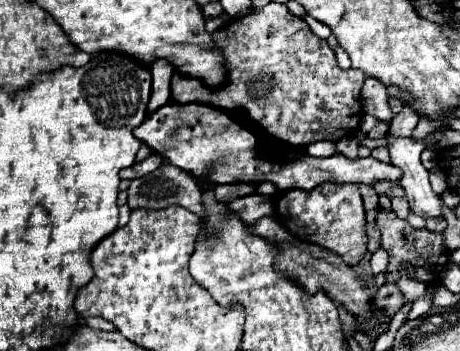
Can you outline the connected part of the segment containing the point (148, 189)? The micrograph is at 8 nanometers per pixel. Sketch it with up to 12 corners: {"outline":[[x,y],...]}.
{"outline":[[171,163],[133,179],[131,209],[205,215],[197,179]]}

